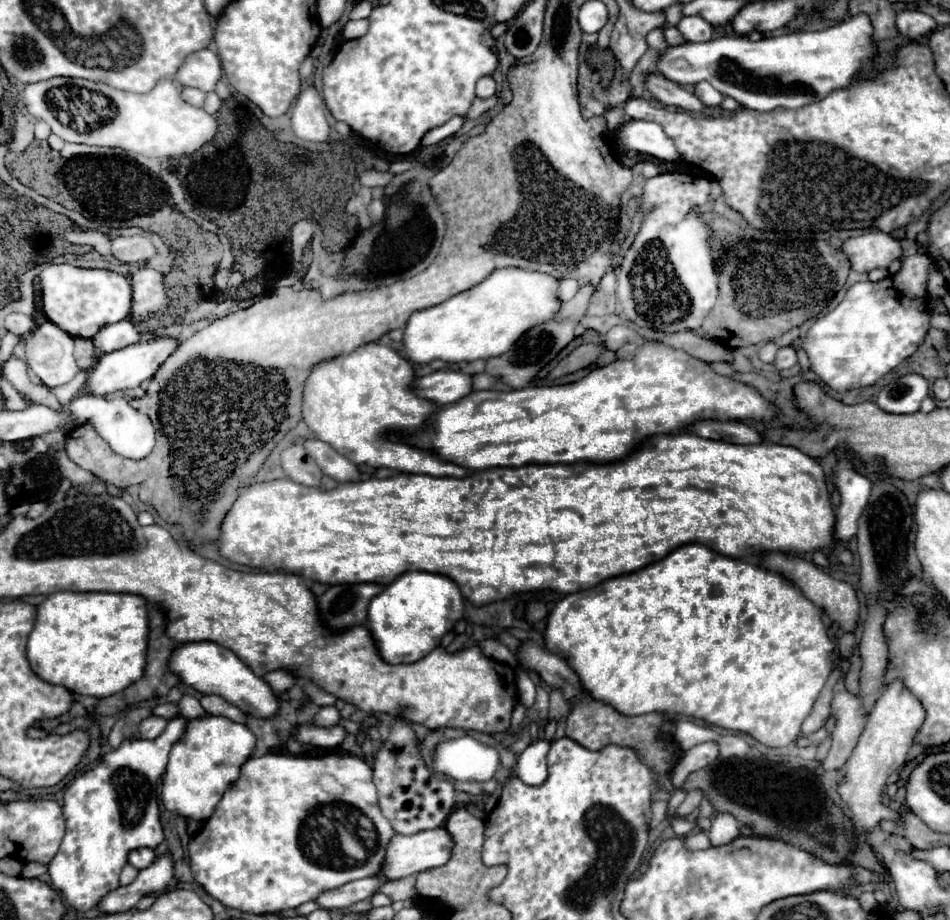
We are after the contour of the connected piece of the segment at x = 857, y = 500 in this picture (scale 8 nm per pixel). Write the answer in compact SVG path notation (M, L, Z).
M838 461L834 471L834 481L840 491L840 505L836 509L836 521L834 521L834 543L844 545L848 543L858 529L858 517L862 515L872 483L856 473L848 461Z

